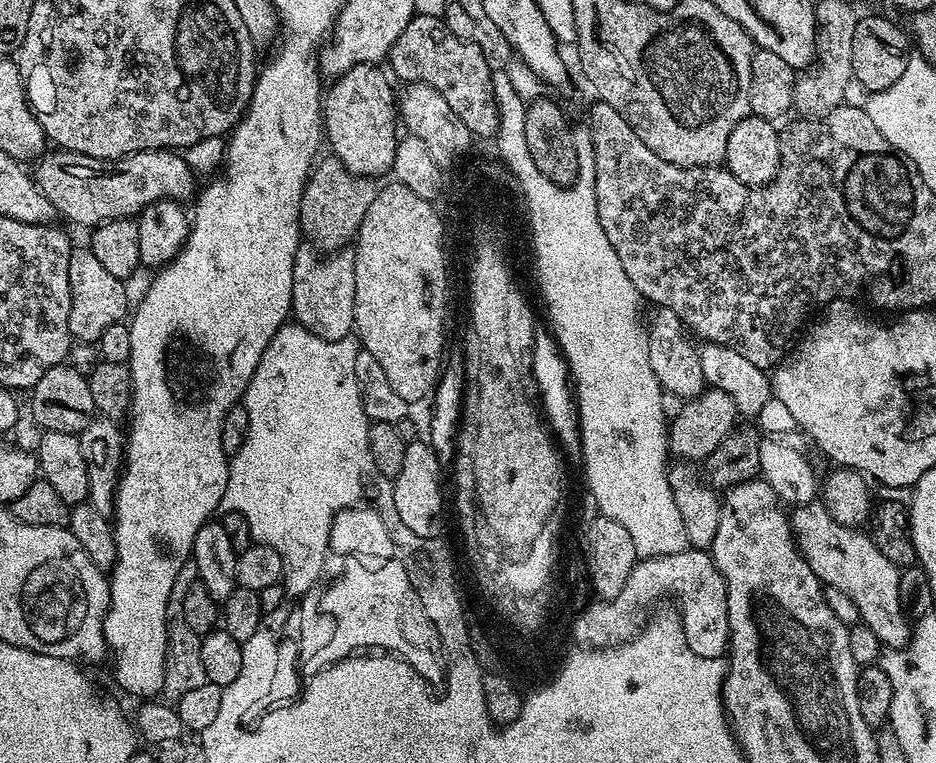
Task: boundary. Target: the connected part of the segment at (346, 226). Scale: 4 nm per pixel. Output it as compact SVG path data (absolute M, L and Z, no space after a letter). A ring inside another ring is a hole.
M325 156L325 160L319 159L308 173L300 203L300 230L303 239L317 252L331 254L349 247L355 241L362 218L366 218L366 210L370 202L374 202L378 184L371 176L356 176L346 170L337 156Z

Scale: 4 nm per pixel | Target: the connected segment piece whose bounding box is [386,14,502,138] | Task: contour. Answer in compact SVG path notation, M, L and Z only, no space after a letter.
M413 15L406 30L398 34L398 42L394 42L389 50L386 64L397 81L434 86L434 90L438 90L438 94L450 102L450 110L454 110L454 114L466 122L466 130L470 130L473 137L495 137L502 124L502 108L498 100L496 104L493 70L487 65L478 45L452 33L440 16Z

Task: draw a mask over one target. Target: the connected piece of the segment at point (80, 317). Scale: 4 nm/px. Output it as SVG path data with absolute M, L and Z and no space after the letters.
M73 247L70 254L70 290L72 301L70 302L70 318L68 330L73 337L80 342L99 341L100 335L106 330L106 326L121 323L129 315L128 292L125 285L110 274L110 270L102 267L102 262L94 258L91 247Z

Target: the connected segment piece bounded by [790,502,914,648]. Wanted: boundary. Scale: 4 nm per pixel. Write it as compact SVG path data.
M820 502L793 507L790 523L796 545L821 585L842 590L857 606L860 620L868 623L869 630L883 641L883 645L903 648L911 640L914 628L900 600L901 569L882 554L873 537L859 527L840 524Z

